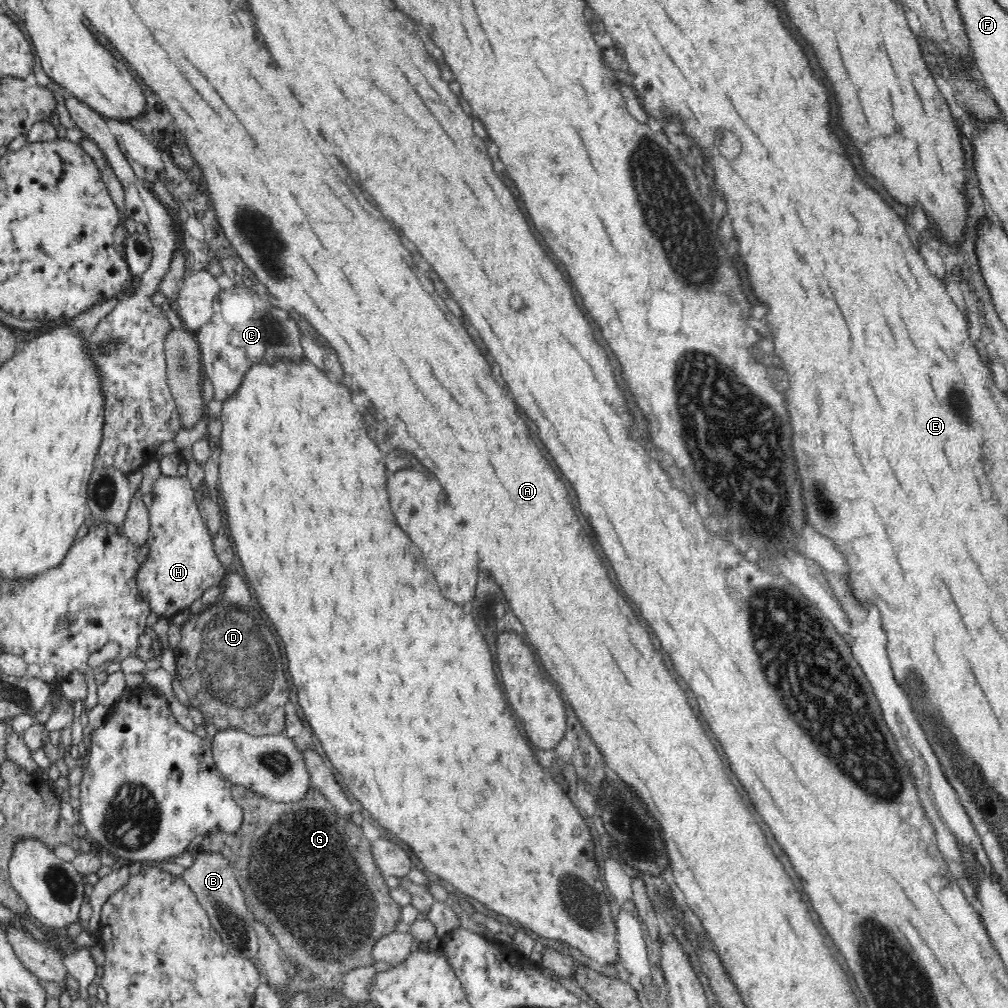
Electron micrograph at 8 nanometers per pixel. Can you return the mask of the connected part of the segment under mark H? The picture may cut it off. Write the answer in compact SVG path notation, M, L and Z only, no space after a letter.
M161 474L153 485L152 504L148 508L150 558L140 568L138 587L158 618L172 619L201 598L204 590L220 586L228 574L217 557L213 536L194 500L194 489L187 477Z

